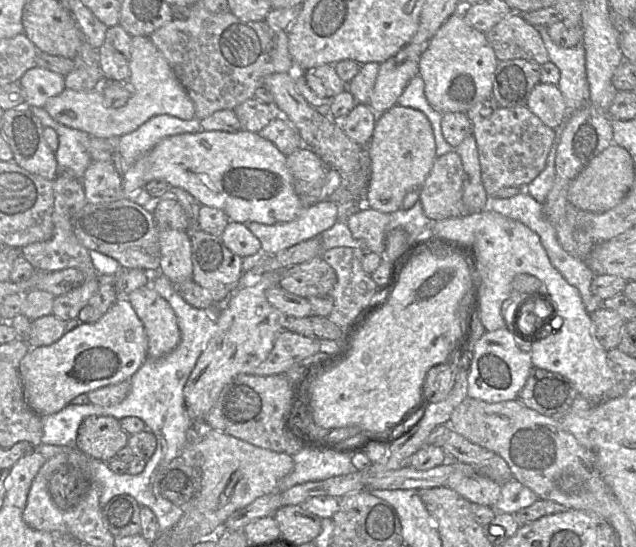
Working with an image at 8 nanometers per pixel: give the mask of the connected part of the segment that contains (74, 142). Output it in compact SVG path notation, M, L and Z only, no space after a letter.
M31 107L44 128L54 129L59 138L55 152L59 173L66 173L81 180L92 161L88 153L90 135L85 131L69 128L54 120L44 108Z

